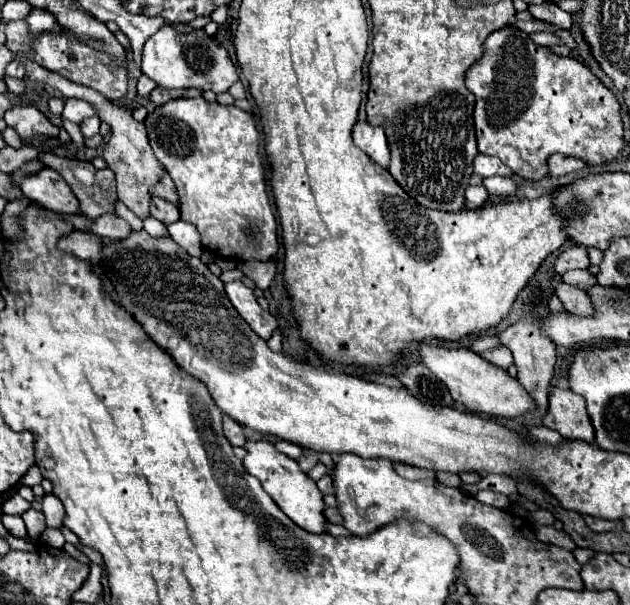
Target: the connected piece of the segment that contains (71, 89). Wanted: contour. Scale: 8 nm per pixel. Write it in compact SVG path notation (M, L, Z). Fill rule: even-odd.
M16 58L24 70L26 70L26 80L30 82L36 82L36 84L42 84L42 86L52 86L56 88L66 100L68 98L78 98L78 100L86 100L88 104L92 104L96 110L98 110L98 116L102 122L106 122L110 128L112 128L112 136L104 148L104 160L108 164L110 170L116 172L116 188L118 188L118 198L140 218L148 216L148 204L150 204L150 188L162 178L164 174L164 168L162 164L158 164L152 148L150 148L150 142L148 142L148 134L146 134L146 128L142 122L134 120L132 116L132 110L128 108L122 108L122 106L116 106L112 104L110 100L106 100L100 92L88 88L88 86L82 86L82 84L76 84L72 80L66 80L64 76L60 76L58 72L52 72L52 70L46 70L42 68L40 64L34 64L32 60L26 60L26 58Z

